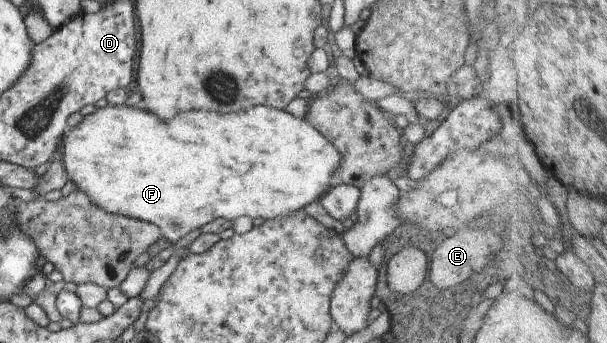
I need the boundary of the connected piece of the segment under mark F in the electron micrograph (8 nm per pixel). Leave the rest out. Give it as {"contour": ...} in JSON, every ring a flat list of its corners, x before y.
{"contour":[[101,103,97,109,89,115,85,115,75,127,70,127,67,133,63,133,63,137,58,141,59,155,63,152,63,165,66,177,75,186,74,190,83,192,87,199,99,210,103,210,108,214,123,216,143,220,160,229,161,235,173,243,178,241,183,235,189,233,195,227,201,227,207,222,221,218,230,220,235,217,261,217,261,219,270,220,273,218,282,218,287,214,297,214,299,210,303,210,303,205,310,201,317,201,322,198,322,193,326,192,333,185,333,175,338,166,339,159,343,159,343,155,335,149,335,145,331,143,325,136,320,135,319,131,311,123,307,123,307,119,295,119,293,115,289,115,285,111,278,109,276,106,255,106,251,107,251,111,237,111,237,113,213,113,213,111,183,111,179,115,175,115,173,119,169,119,167,123,155,119,155,115,151,115,149,111,141,111,137,107,125,107]]}

